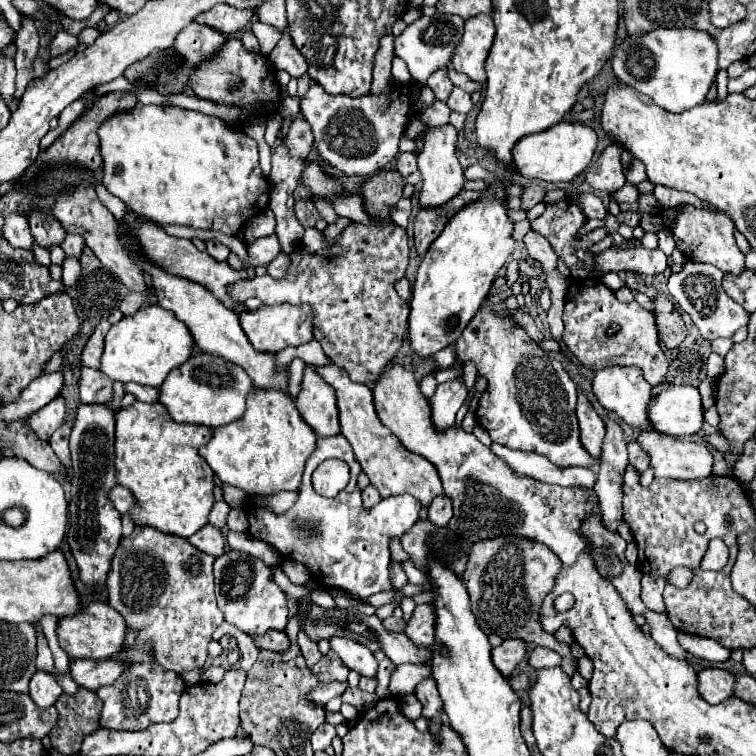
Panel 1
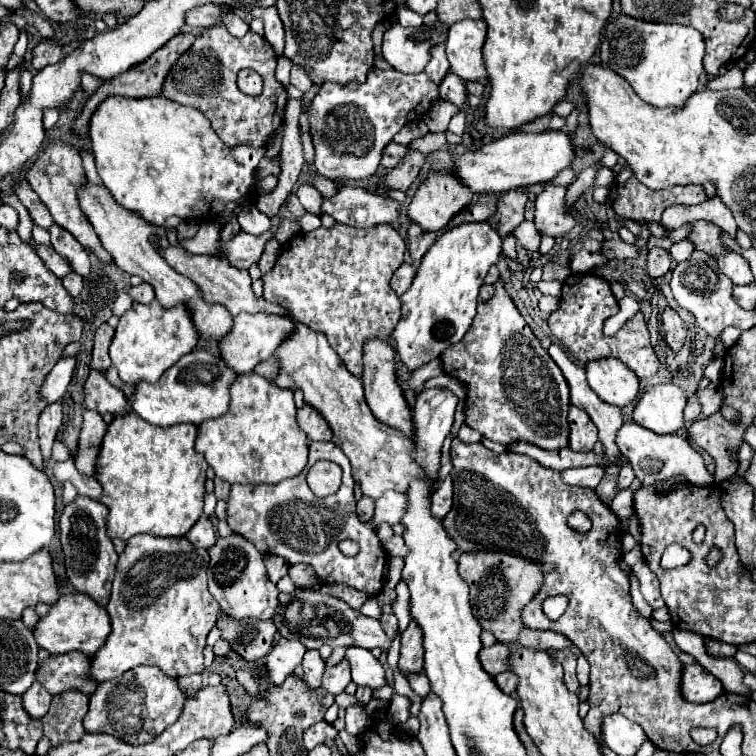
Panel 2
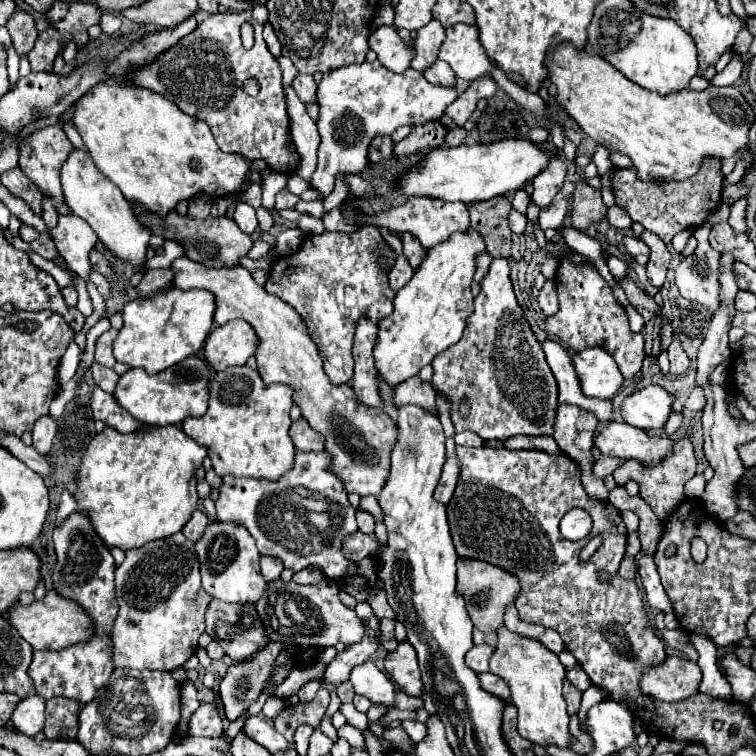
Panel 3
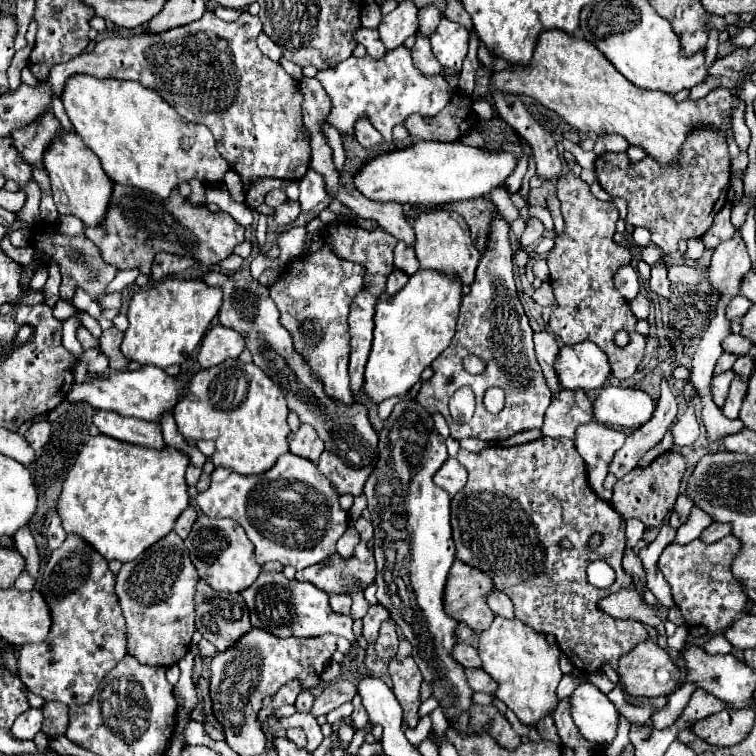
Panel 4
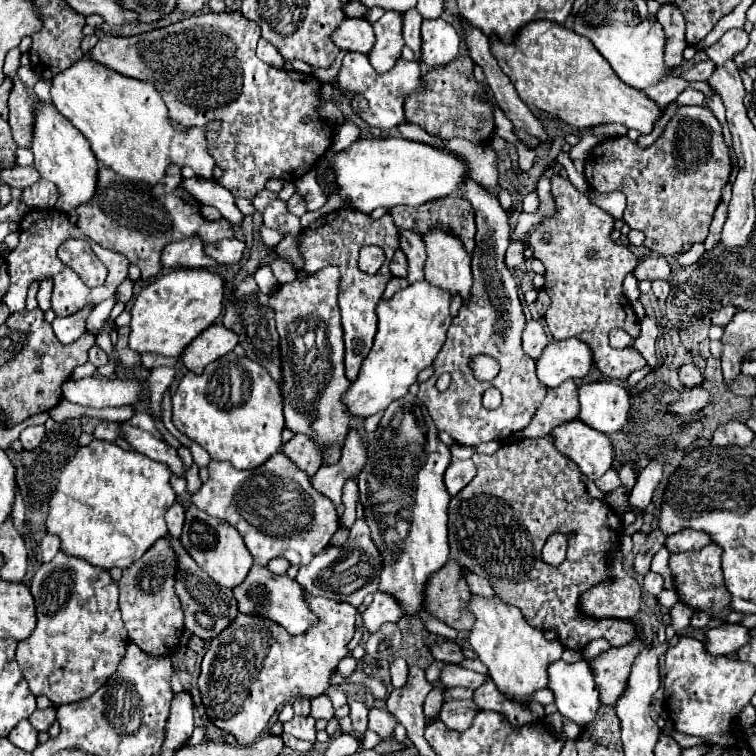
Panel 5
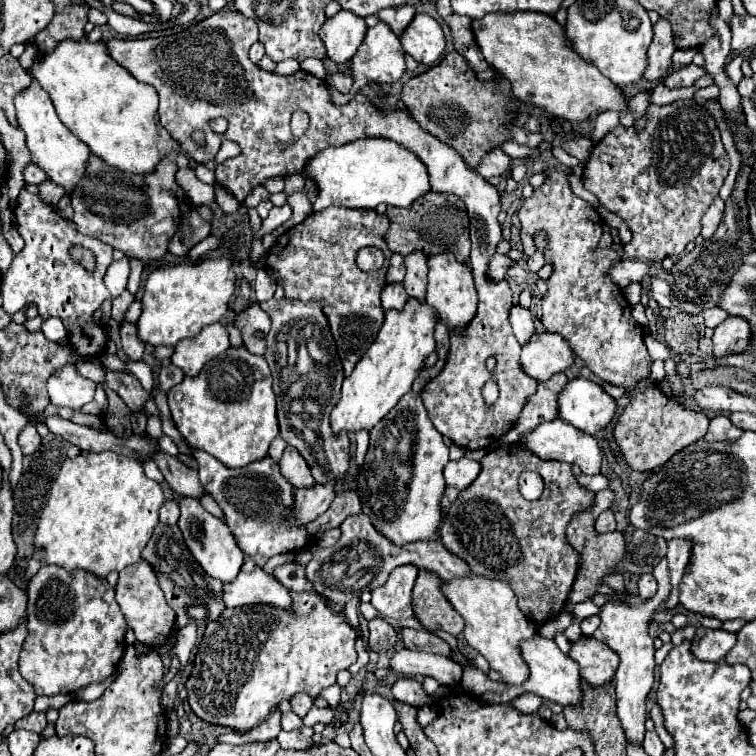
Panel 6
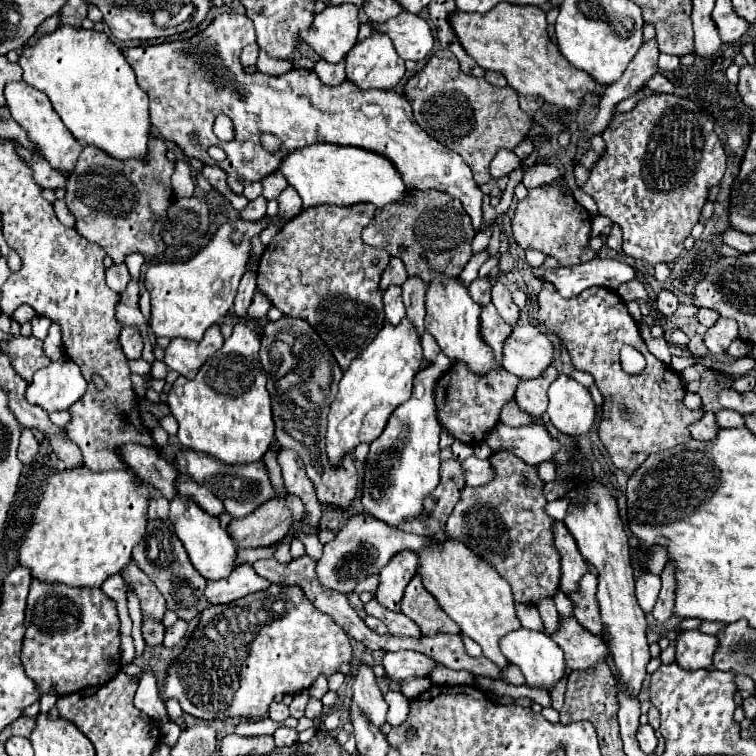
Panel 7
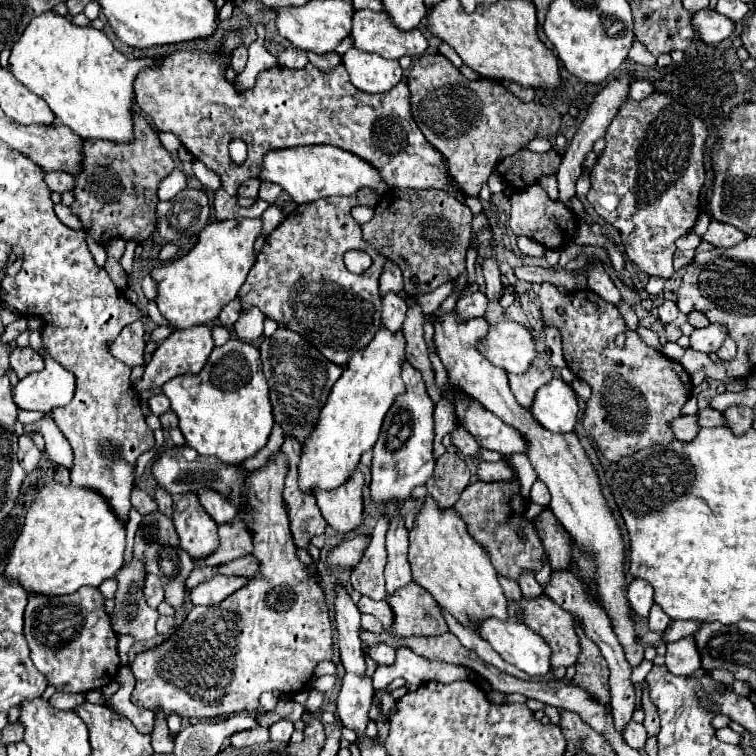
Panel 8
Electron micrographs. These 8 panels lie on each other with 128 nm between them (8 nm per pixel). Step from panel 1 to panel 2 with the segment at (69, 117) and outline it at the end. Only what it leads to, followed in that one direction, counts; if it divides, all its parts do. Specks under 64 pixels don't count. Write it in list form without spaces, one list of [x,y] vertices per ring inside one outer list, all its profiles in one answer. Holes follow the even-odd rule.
[[[83,74],[82,75],[82,87],[84,90],[84,96],[90,97],[104,83],[105,81],[103,81],[100,78],[91,76],[90,74]]]

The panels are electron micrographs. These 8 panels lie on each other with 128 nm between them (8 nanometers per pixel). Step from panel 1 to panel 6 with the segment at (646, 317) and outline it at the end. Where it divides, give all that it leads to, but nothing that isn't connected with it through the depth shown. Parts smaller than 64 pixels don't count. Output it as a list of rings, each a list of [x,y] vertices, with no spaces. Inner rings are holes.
[[[552,172],[546,182],[534,190],[534,196],[522,202],[522,208],[518,210],[518,218],[520,218],[520,232],[522,232],[522,246],[526,254],[534,254],[534,242],[532,236],[538,230],[546,230],[548,232],[548,250],[544,252],[546,264],[550,264],[554,268],[552,276],[546,280],[546,294],[542,298],[542,318],[544,318],[544,328],[546,332],[556,332],[562,334],[572,350],[586,362],[586,366],[602,380],[614,384],[614,386],[626,386],[628,392],[632,392],[634,384],[642,378],[650,376],[650,358],[642,340],[642,326],[632,318],[630,310],[632,306],[628,304],[624,292],[612,282],[610,278],[610,268],[614,264],[618,264],[622,260],[622,256],[612,250],[600,250],[598,248],[598,240],[602,236],[602,218],[600,214],[582,198],[578,198],[568,184],[568,176],[566,172]]]

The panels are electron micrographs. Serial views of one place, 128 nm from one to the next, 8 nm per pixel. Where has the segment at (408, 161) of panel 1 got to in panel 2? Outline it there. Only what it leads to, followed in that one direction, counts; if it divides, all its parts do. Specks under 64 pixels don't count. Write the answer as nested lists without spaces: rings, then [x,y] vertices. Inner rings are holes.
[[[392,142],[392,144],[386,146],[386,152],[384,152],[384,156],[382,156],[382,166],[386,166],[386,168],[396,168],[406,154],[408,154],[408,146],[400,146],[400,144]]]

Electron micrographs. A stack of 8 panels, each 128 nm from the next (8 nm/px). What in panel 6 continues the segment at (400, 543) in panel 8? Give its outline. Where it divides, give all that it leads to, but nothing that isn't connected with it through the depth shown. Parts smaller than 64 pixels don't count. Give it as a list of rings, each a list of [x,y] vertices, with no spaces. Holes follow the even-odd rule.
[[[402,566],[396,568],[382,588],[372,592],[372,606],[392,622],[400,622],[416,616],[412,606],[412,588],[418,576],[418,568]]]

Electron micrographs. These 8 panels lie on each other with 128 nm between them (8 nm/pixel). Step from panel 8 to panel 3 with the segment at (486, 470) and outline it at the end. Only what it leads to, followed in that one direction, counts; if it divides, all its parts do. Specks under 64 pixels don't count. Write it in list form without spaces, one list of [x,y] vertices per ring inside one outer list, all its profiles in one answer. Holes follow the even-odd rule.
[[[454,436],[446,438],[446,464],[444,464],[444,470],[442,470],[442,478],[436,486],[436,492],[434,492],[434,498],[436,502],[440,504],[448,504],[450,498],[452,498],[452,492],[456,488],[456,482],[458,482],[458,472],[460,472],[460,464],[458,464],[458,458],[454,456]]]

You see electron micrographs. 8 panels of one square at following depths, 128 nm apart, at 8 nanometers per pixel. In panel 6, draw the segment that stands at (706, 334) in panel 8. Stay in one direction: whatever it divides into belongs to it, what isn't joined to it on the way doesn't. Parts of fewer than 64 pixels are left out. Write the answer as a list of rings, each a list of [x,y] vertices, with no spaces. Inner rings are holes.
[[[728,316],[712,336],[714,356],[742,354],[752,342],[752,328],[742,316]]]

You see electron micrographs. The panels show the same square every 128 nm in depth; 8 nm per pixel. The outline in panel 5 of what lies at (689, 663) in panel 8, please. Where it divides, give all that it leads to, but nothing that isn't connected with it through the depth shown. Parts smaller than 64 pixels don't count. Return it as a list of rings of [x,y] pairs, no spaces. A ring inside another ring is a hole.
[[[720,624],[710,630],[706,630],[706,650],[714,656],[718,654],[734,654],[738,648],[746,646],[750,642],[750,630],[742,624]]]

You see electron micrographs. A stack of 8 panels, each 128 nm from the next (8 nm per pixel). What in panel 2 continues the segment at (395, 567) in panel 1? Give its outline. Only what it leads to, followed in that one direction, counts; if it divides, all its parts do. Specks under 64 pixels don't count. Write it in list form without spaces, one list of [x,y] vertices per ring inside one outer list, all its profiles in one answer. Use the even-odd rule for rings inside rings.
[[[404,580],[398,582],[396,594],[398,594],[398,600],[392,608],[394,608],[394,614],[398,616],[398,626],[400,626],[400,632],[402,632],[410,622],[410,590],[408,590],[408,584]]]

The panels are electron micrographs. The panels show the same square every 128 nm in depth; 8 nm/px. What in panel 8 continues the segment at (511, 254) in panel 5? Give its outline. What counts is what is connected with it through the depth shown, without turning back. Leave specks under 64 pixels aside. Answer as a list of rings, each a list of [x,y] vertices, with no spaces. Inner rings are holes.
[[[476,290],[476,292],[472,292],[472,294],[468,292],[468,294],[464,294],[464,296],[456,302],[456,312],[458,312],[458,316],[460,316],[462,320],[474,318],[474,316],[484,316],[486,308],[488,308],[488,300],[486,300],[486,296],[484,296],[480,290]]]

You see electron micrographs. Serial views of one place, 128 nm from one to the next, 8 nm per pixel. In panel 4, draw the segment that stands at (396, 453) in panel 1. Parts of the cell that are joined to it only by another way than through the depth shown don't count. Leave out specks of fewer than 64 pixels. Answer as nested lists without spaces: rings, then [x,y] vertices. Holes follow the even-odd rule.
[[[248,268],[236,270],[234,274],[204,272],[202,280],[208,286],[222,288],[224,292],[224,304],[218,314],[222,326],[230,326],[244,334],[246,348],[252,352],[254,364],[262,368],[282,390],[288,400],[288,408],[296,412],[302,422],[308,422],[316,430],[318,438],[326,444],[326,452],[322,452],[318,460],[318,470],[338,488],[340,494],[360,496],[378,462],[378,432],[368,420],[368,408],[360,402],[346,406],[340,400],[326,396],[322,380],[314,376],[306,358],[296,352],[290,332],[282,328],[280,312],[274,300],[268,296],[268,288],[254,280]]]

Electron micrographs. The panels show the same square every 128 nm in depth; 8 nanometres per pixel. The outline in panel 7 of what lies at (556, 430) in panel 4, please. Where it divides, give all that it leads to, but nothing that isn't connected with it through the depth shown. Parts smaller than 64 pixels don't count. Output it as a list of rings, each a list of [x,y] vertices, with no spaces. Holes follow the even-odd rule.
[[[550,366],[542,376],[534,380],[522,380],[516,392],[516,404],[530,416],[542,418],[548,408],[548,388],[558,378],[558,370]]]

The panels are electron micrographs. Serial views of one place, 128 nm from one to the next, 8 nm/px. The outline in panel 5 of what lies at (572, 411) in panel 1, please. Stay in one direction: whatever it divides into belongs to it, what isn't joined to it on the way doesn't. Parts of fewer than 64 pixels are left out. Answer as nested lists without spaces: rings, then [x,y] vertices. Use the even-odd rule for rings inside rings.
[[[476,182],[466,184],[464,190],[464,198],[474,206],[478,228],[476,248],[472,254],[474,286],[470,298],[454,316],[448,330],[448,340],[434,360],[434,376],[420,384],[418,398],[428,408],[438,430],[448,432],[462,446],[478,446],[480,442],[508,438],[524,430],[546,398],[548,388],[536,376],[536,362],[522,350],[522,332],[526,326],[526,318],[518,300],[516,280],[504,264],[504,254],[510,244],[508,212],[502,210],[496,194],[488,192]],[[476,354],[488,354],[500,362],[500,372],[494,380],[480,382],[474,378],[468,368],[468,360]],[[444,372],[452,374],[452,384],[446,392],[438,392],[434,384]],[[488,386],[494,386],[502,392],[502,406],[498,410],[486,410],[482,406],[482,394]],[[458,402],[464,402],[464,406],[456,408]]]

